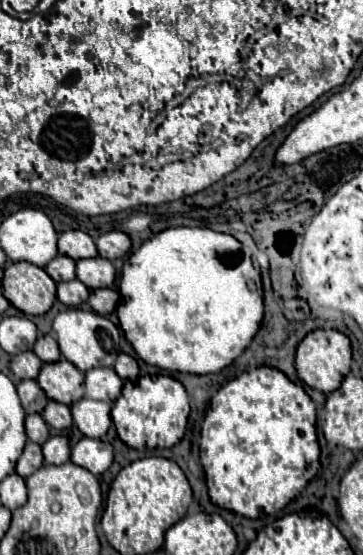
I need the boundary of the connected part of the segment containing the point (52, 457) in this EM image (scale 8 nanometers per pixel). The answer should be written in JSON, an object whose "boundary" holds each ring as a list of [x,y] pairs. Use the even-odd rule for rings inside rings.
{"boundary":[[[54,435],[50,437],[44,445],[42,445],[42,453],[44,453],[44,461],[48,465],[62,465],[70,459],[70,447],[68,447],[68,439],[62,435]]]}

